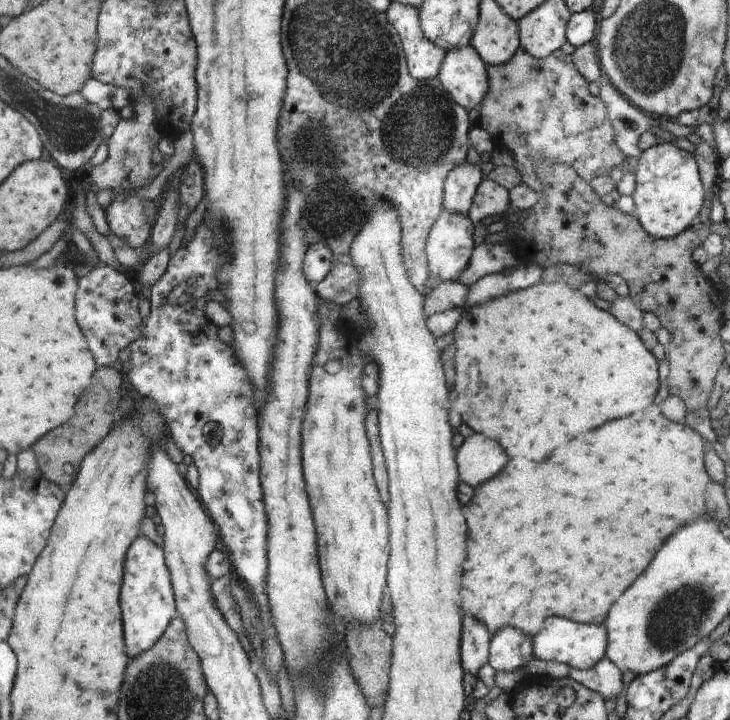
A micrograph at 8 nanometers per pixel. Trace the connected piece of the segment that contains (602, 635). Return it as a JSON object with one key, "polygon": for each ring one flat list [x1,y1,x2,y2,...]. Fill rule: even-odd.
{"polygon":[[563,617,545,620,541,632,533,638,535,639,536,659,558,662,584,671,597,666,607,655,607,647,610,645,605,625,576,623]]}

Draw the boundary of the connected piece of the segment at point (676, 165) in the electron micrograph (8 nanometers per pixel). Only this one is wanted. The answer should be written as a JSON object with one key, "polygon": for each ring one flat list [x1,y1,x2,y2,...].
{"polygon":[[661,141,641,152,636,173,633,176,635,177,634,217,648,234,658,239,668,239,690,228,704,200,698,166,692,154,681,150,674,142]]}

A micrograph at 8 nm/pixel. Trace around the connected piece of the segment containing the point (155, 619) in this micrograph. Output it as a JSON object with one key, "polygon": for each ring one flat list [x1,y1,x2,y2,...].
{"polygon":[[141,535,127,551,124,582,123,628,126,636,128,655,132,658,147,652,162,637,166,628,177,617,174,584,171,570,167,566,162,548,158,548,150,538]]}

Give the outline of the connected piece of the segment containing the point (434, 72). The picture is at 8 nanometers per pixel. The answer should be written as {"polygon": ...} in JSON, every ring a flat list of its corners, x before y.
{"polygon":[[397,1,392,2,391,6,392,10,387,10,385,14,387,15,387,19,395,26,399,38,402,40,407,71,418,81,432,81,437,79,443,62,446,60,448,50,438,47,426,38,419,24,418,9,412,6,405,6,403,3]]}

